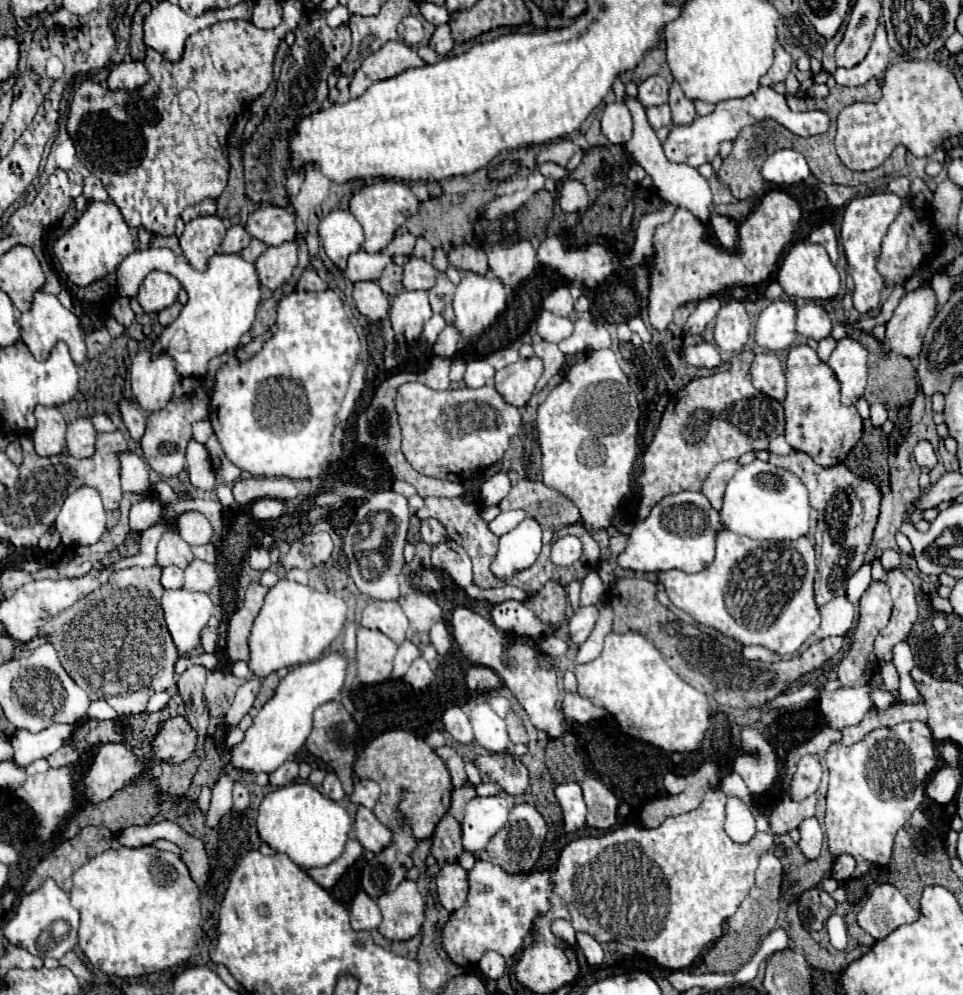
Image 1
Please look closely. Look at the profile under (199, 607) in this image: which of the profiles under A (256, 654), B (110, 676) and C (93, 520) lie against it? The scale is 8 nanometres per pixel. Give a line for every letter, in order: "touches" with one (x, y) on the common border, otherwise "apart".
A: apart
B: touches (167, 626)
C: apart

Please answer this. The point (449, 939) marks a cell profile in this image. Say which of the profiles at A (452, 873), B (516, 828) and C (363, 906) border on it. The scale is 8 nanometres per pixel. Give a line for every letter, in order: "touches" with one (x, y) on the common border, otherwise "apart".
A: touches (466, 895)
B: touches (502, 868)
C: apart

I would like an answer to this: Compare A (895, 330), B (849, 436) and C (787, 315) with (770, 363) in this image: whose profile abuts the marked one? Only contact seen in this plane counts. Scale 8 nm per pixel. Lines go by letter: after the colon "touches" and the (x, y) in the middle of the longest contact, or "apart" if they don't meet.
A: apart
B: touches (785, 380)
C: touches (769, 351)

